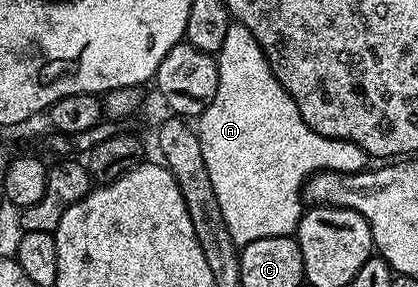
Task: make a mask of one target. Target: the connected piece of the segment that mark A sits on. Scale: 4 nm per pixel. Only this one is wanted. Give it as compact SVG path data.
M229 24L226 40L218 54L220 78L214 99L198 118L198 134L202 159L221 208L224 227L229 229L233 243L243 247L254 239L291 237L296 232L302 216L302 190L304 182L314 173L359 173L365 168L366 154L353 141L318 135L302 119L294 99L278 83L270 63L264 58L260 44L244 25Z

